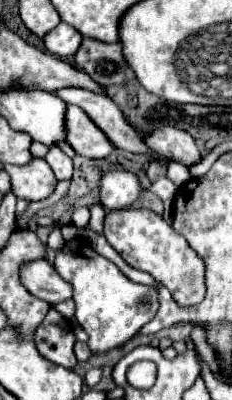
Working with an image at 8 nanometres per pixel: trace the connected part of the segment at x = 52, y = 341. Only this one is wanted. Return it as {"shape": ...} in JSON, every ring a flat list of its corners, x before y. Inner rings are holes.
{"shape":[[53,307,49,309,47,317,43,319,43,323,37,327,35,343,37,343,37,351,45,359,49,359,51,363,61,365,65,369,75,367,77,359,75,359,75,353,73,353,73,345,75,345,73,327]]}

